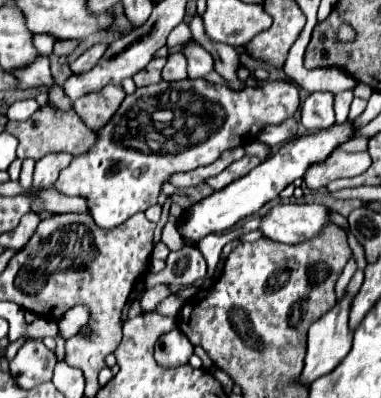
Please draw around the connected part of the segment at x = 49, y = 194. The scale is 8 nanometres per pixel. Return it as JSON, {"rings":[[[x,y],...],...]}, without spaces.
{"rings":[[[53,187],[43,189],[33,203],[33,211],[51,211],[51,213],[67,213],[67,211],[89,211],[89,205],[83,197],[67,197],[57,193]]]}

